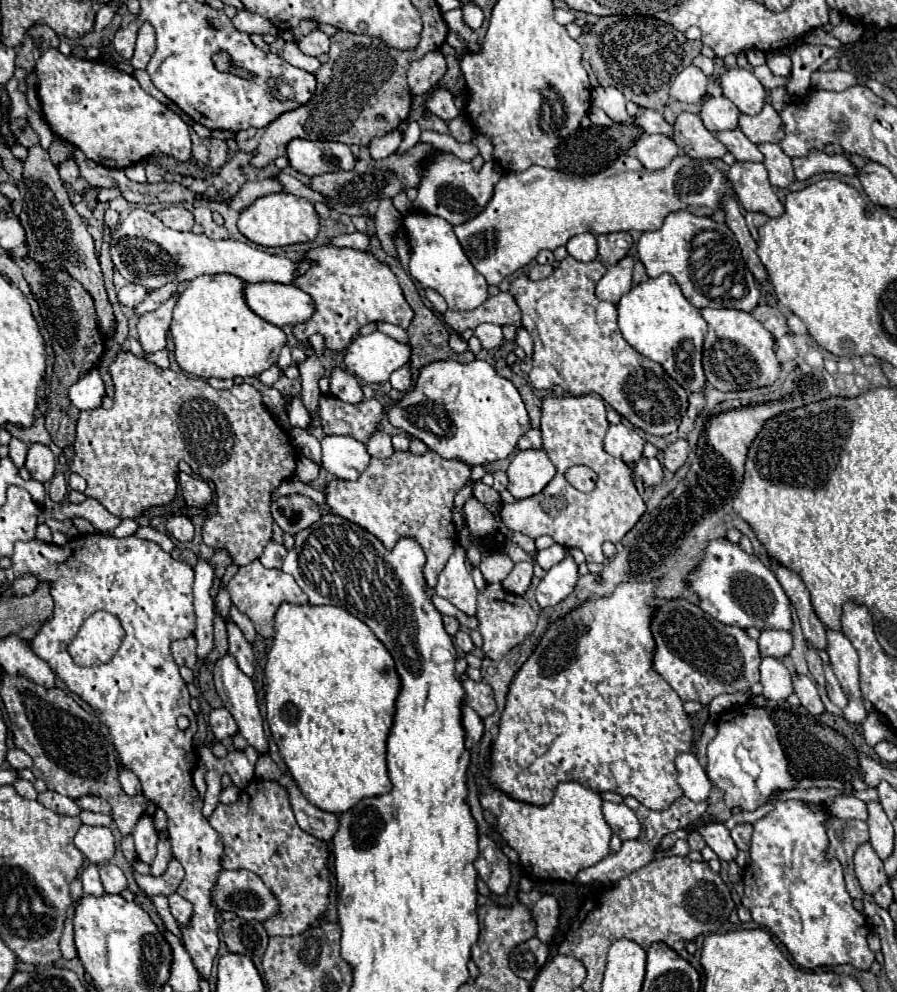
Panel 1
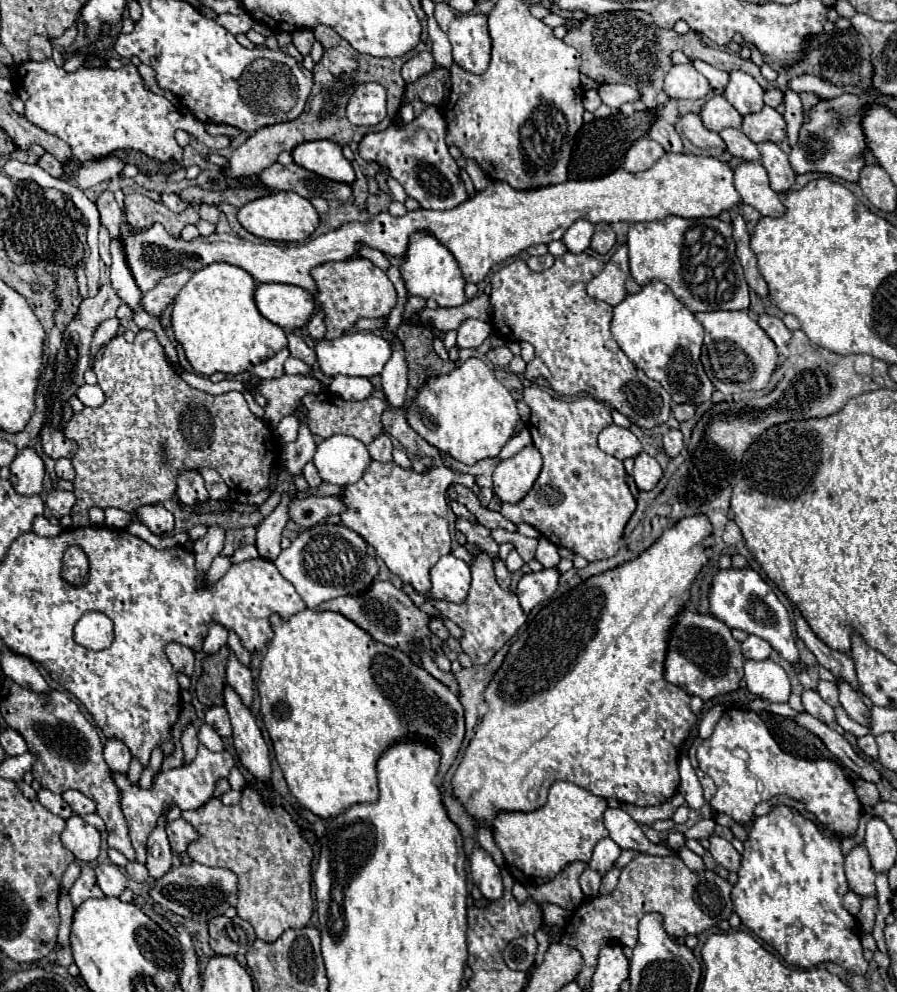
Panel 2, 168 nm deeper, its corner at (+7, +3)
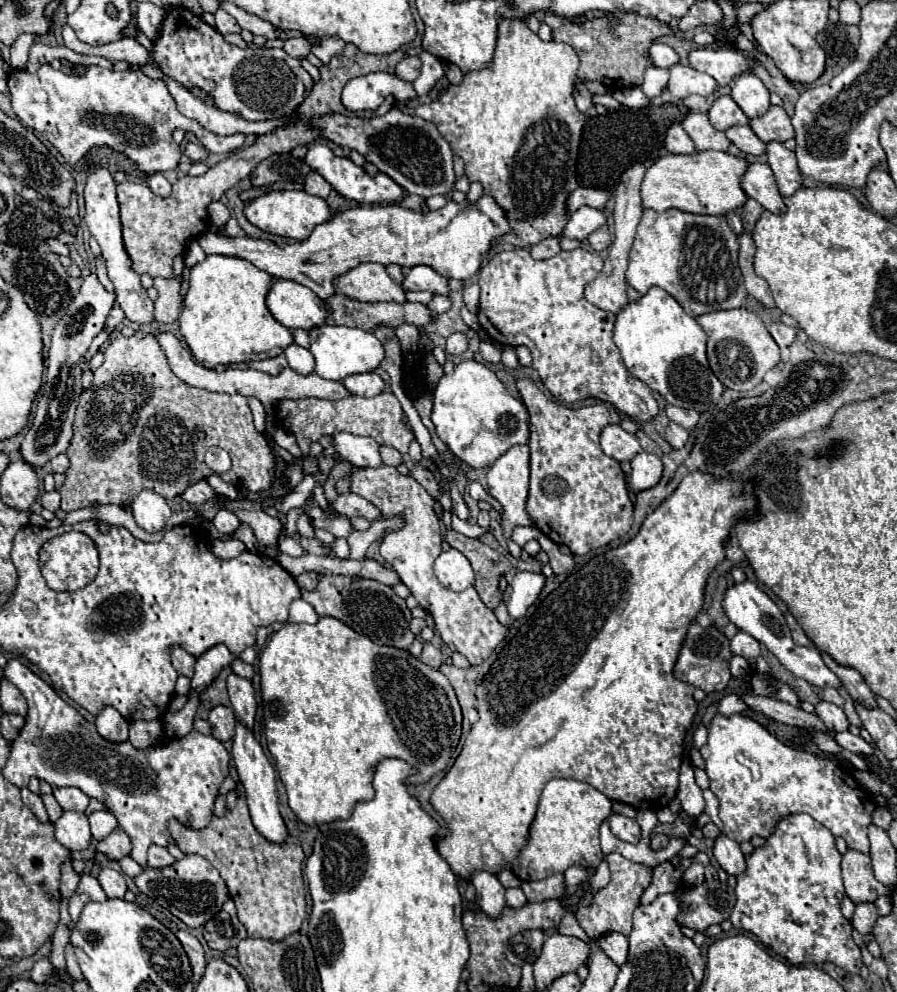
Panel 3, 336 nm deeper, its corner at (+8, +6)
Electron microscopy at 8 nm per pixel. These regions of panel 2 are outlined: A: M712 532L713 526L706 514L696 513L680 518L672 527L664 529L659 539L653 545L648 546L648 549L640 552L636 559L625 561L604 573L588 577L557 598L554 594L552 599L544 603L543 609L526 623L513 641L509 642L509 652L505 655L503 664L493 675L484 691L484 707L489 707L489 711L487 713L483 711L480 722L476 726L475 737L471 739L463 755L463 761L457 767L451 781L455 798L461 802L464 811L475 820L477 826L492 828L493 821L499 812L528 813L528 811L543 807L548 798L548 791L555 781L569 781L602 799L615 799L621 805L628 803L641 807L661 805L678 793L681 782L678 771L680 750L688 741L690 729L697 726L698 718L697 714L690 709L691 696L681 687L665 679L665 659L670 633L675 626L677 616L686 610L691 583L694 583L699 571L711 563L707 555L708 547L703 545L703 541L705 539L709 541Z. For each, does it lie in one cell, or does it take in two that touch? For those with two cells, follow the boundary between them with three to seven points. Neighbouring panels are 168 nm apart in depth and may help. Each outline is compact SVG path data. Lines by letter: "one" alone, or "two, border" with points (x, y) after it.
A: one

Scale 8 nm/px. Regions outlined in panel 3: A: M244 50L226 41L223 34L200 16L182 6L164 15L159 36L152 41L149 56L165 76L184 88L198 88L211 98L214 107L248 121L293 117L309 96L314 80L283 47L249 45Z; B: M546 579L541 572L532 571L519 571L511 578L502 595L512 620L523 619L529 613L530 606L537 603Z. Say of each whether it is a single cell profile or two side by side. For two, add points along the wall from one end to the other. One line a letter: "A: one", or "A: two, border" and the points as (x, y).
A: one
B: one

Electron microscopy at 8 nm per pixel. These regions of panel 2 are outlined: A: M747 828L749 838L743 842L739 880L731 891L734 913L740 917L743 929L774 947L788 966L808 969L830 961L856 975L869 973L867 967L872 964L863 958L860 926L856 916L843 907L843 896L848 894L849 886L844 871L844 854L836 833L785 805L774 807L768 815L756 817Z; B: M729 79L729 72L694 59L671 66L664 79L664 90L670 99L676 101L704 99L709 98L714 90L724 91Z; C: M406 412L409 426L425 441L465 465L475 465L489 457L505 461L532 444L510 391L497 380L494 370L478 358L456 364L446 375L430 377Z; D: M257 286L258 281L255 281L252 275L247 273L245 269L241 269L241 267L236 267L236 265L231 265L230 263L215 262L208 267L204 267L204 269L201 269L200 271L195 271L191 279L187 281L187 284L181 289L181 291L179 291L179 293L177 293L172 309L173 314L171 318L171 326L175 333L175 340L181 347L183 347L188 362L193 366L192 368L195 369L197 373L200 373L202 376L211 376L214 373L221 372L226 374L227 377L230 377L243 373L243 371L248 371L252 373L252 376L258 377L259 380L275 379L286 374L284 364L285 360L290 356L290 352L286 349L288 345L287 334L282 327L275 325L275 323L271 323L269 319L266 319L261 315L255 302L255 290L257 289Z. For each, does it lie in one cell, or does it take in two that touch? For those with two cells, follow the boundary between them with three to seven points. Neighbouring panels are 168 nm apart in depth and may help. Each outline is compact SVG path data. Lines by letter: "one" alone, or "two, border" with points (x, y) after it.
A: one
B: two, border (691, 61), (703, 75), (714, 89)
C: two, border (521, 426), (502, 447), (496, 457)
D: two, border (285, 348), (281, 348), (269, 358), (257, 363), (251, 369), (251, 372)

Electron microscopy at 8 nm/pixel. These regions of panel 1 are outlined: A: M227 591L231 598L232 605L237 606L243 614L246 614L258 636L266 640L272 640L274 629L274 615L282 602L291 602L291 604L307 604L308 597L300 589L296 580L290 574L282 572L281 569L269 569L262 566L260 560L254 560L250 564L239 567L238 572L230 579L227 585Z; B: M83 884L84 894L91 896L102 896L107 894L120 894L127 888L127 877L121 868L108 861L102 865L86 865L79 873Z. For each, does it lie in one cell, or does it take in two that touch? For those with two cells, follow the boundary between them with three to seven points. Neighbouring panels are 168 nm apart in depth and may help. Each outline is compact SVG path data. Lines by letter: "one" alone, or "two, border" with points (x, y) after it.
A: one
B: two, border (99, 865), (98, 875), (105, 892)

